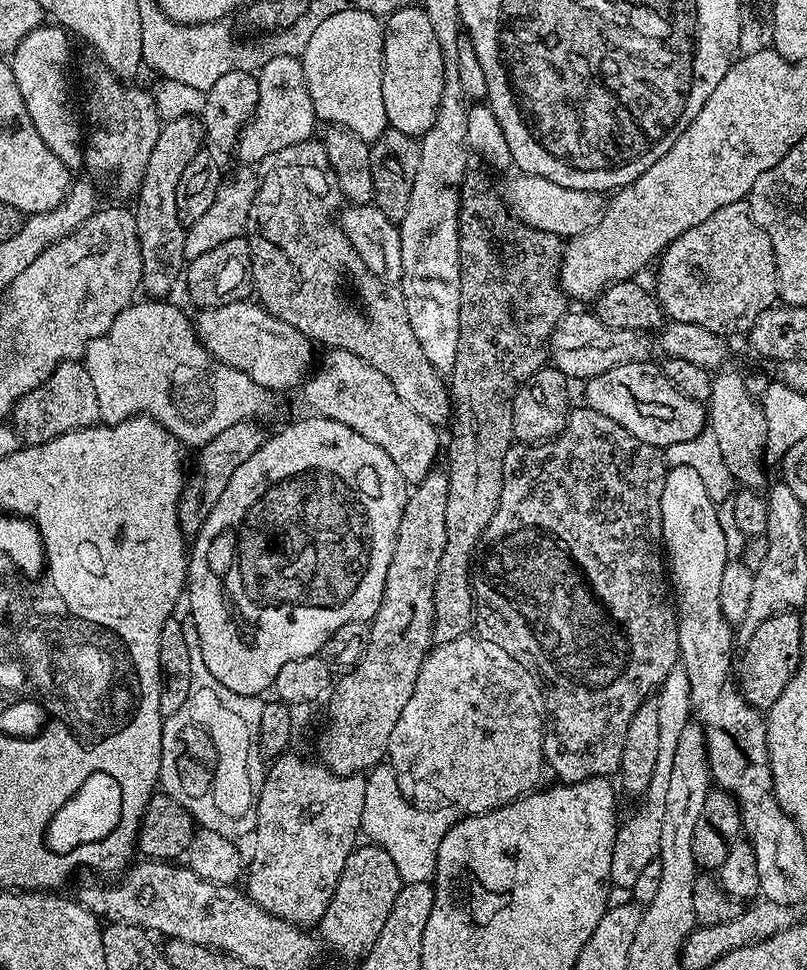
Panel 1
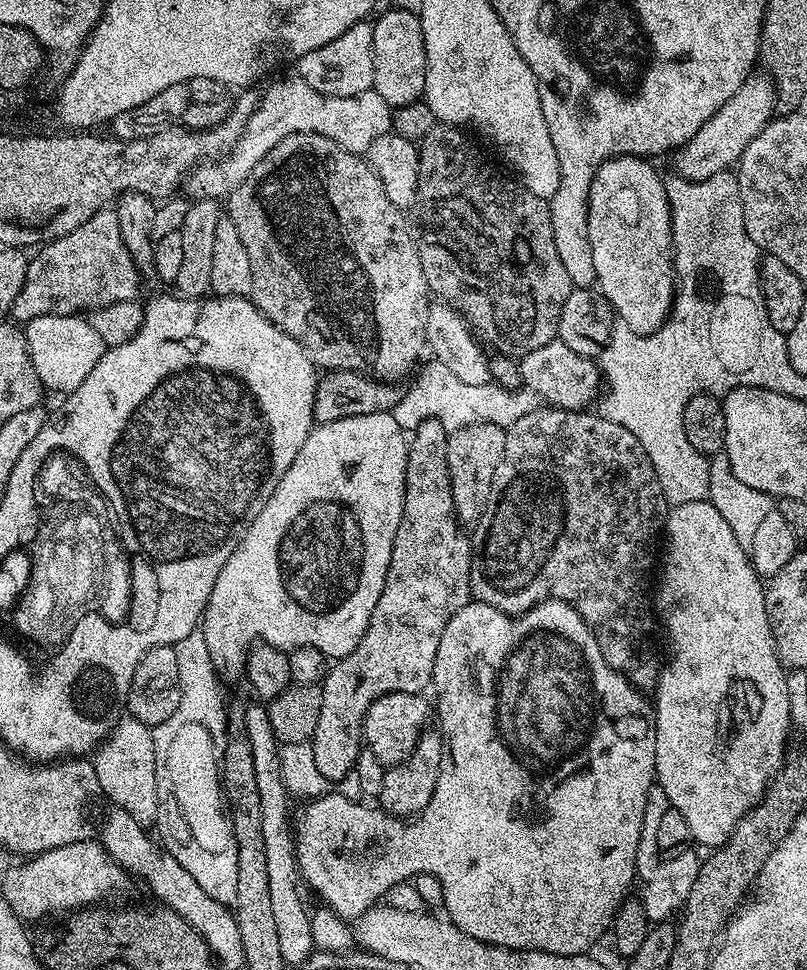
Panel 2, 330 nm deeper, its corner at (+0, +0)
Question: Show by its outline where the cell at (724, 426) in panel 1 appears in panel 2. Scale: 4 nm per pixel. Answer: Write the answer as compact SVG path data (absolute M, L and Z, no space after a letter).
M616 156L607 160L594 174L588 199L590 250L594 254L598 292L608 300L619 323L639 336L654 334L666 323L678 287L672 267L672 211L664 180L652 164L655 163L643 156Z

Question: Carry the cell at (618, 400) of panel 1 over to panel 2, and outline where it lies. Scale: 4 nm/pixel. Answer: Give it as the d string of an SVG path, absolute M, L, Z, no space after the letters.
M554 339L546 346L538 346L538 350L530 350L530 354L519 357L520 373L524 379L523 387L534 390L545 405L554 408L565 408L571 412L587 409L588 404L597 399L602 392L602 373L597 361L590 357L582 357Z

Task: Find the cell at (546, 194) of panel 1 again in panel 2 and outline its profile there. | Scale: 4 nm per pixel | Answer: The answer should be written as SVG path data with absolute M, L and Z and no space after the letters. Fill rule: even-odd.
M753 74L738 86L734 98L726 102L712 117L710 122L694 134L683 144L675 149L676 156L675 175L684 176L687 180L705 180L719 172L727 172L740 163L740 155L758 138L758 134L777 115L776 110L776 85L772 77L767 74ZM760 75L760 76L759 76Z

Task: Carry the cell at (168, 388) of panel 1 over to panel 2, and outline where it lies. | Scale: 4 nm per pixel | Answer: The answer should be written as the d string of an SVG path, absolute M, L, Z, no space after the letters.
M83 315L74 316L39 316L27 321L22 331L28 343L28 353L34 362L34 370L41 384L49 393L67 394L78 390L86 382L86 374L98 366L104 357L106 346L94 330L91 319Z

